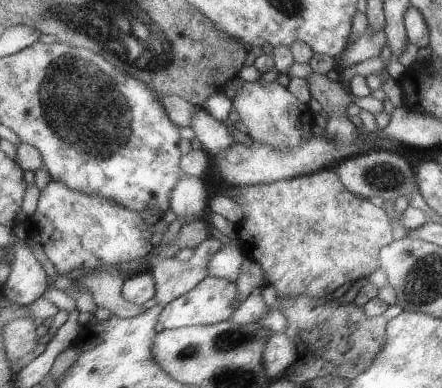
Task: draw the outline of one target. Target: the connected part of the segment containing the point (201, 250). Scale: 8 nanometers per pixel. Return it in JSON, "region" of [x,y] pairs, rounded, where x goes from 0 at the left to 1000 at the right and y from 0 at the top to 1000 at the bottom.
{"region":[[[473,611],[464,621],[457,621],[443,639],[439,639],[439,660],[428,673],[412,675],[400,665],[351,665],[344,673],[342,701],[351,716],[353,729],[353,760],[360,784],[387,781],[394,771],[400,771],[407,760],[432,750],[446,729],[464,711],[471,709],[471,668],[489,652],[500,647],[500,621],[484,611]]]}

